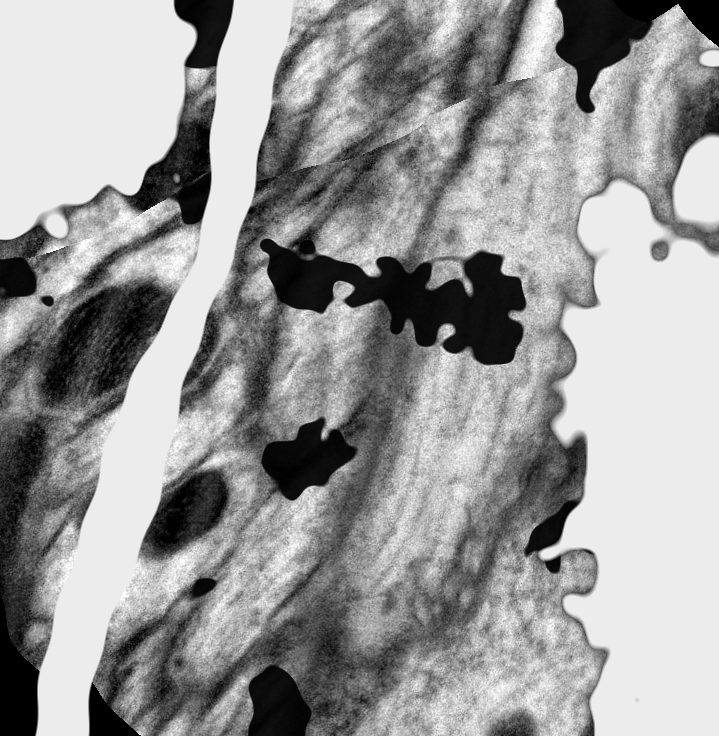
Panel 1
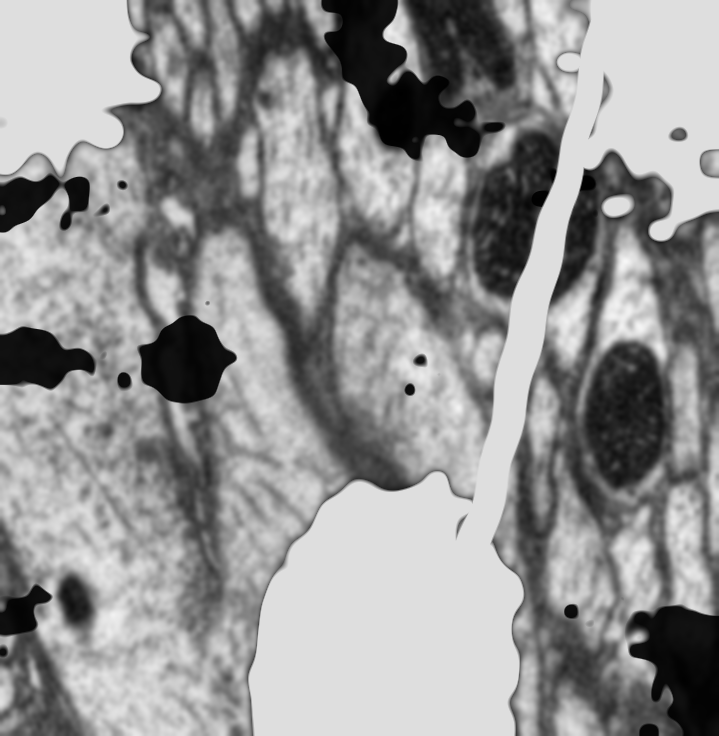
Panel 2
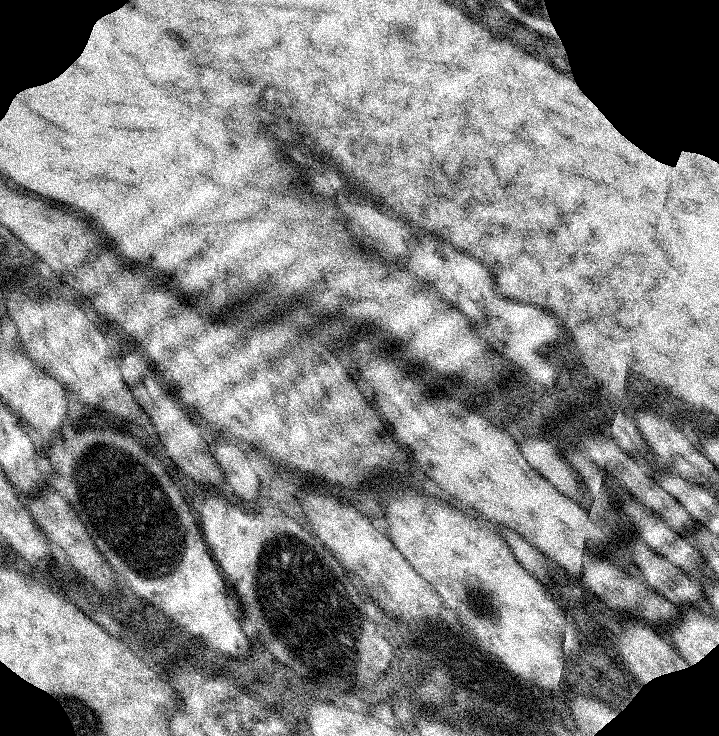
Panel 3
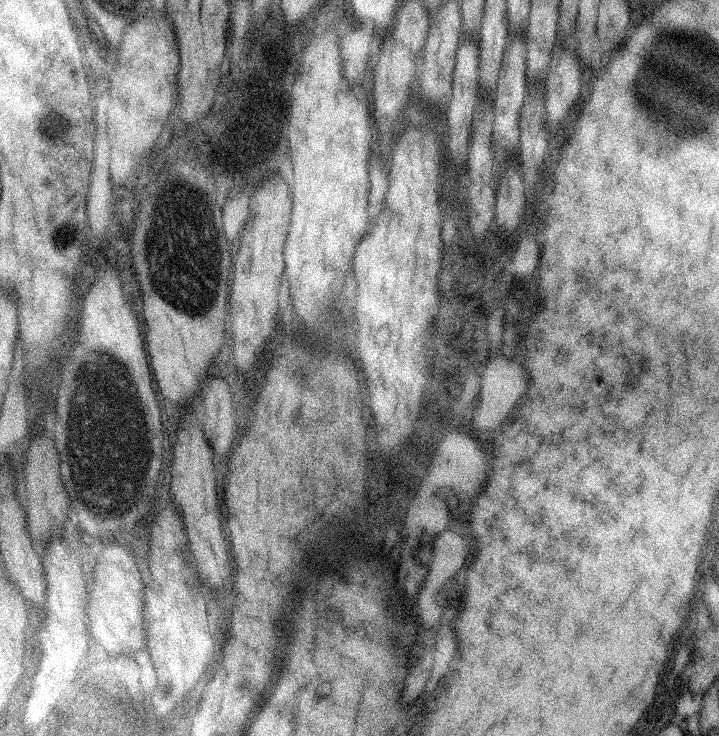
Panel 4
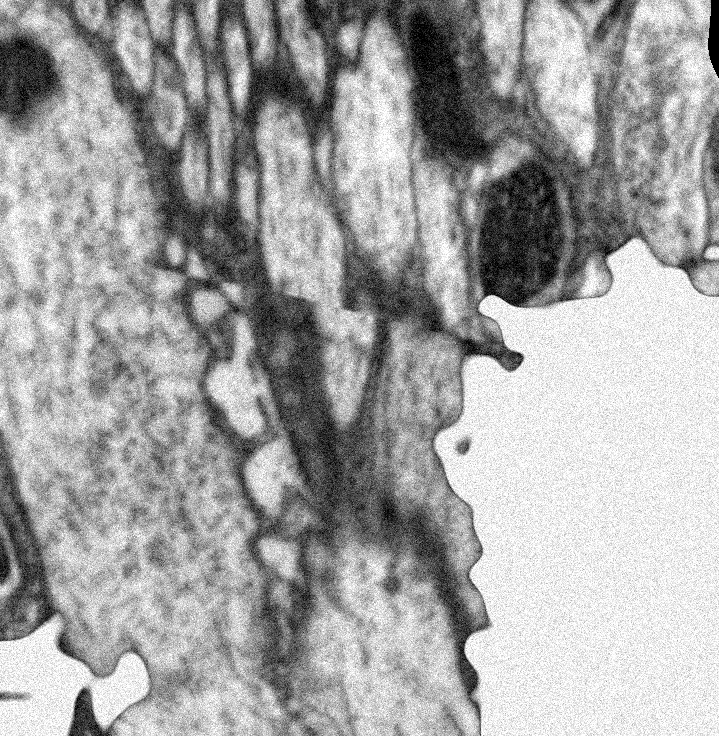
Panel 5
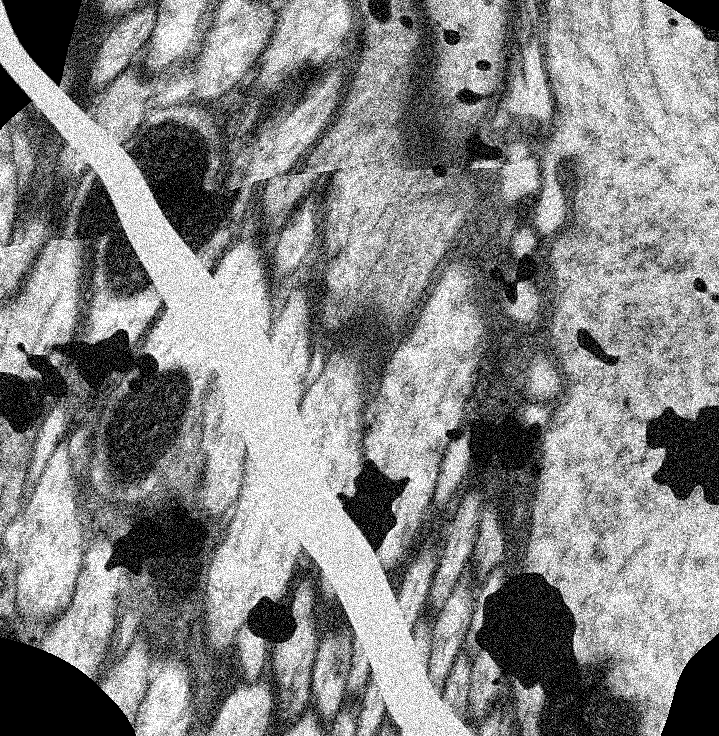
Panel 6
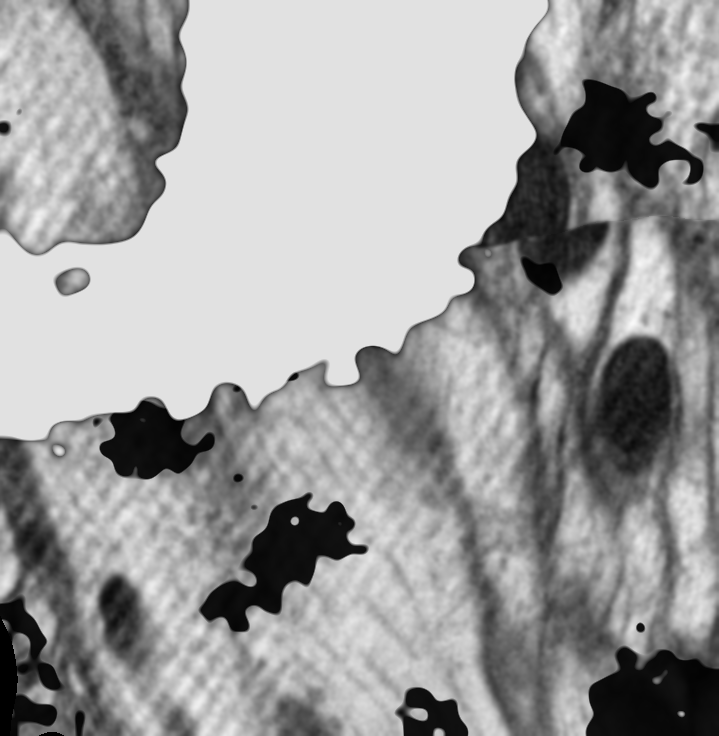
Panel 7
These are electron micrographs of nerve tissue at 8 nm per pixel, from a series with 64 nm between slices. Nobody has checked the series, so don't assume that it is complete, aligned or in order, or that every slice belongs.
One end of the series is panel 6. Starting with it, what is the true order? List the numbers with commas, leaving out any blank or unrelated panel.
6, 4, 5, 3, 2, 7, 1

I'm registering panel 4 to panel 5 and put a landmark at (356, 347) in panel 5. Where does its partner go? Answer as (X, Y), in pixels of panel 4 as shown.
(379, 342)

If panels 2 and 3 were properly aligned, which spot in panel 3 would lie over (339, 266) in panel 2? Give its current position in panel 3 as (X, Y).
(413, 461)

